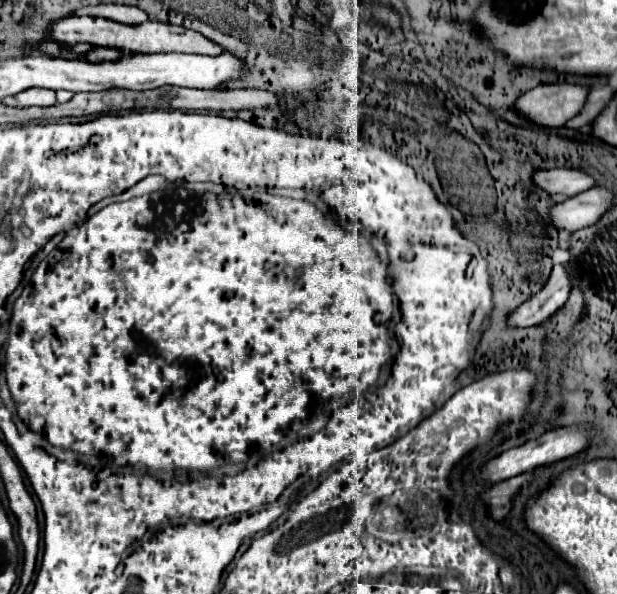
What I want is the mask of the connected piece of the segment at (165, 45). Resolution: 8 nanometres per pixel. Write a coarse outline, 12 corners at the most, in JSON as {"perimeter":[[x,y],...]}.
{"perimeter":[[95,16],[53,24],[57,42],[129,54],[225,50],[199,32],[163,22],[139,26]]}

